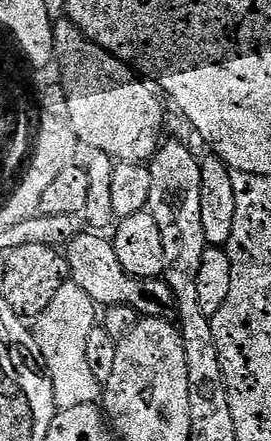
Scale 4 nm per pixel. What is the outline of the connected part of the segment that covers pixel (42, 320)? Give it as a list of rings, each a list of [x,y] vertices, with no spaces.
[[[66,282],[59,294],[51,298],[51,306],[47,306],[47,310],[40,312],[32,321],[35,352],[40,359],[41,356],[45,359],[45,368],[53,383],[53,400],[58,409],[97,404],[102,399],[102,377],[97,376],[91,362],[87,362],[87,342],[98,320],[98,305],[90,296],[83,294],[77,284]]]

